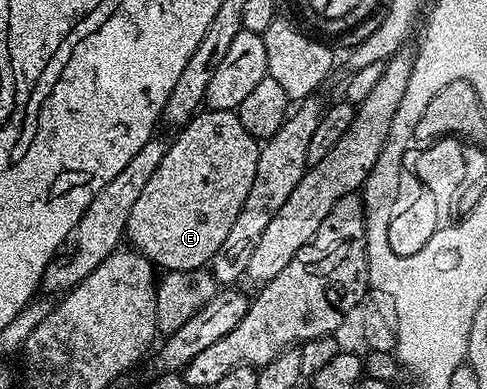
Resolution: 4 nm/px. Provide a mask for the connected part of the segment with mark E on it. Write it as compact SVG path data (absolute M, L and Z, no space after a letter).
M230 109L197 112L173 137L176 138L170 141L162 163L158 163L158 171L154 171L146 187L142 187L142 195L138 195L130 211L126 230L131 248L148 258L153 266L160 268L161 265L164 271L202 268L211 262L214 251L222 247L230 227L234 227L234 219L238 219L246 195L250 195L250 183L254 183L254 171L258 171L261 146L261 142L242 127L239 117Z

